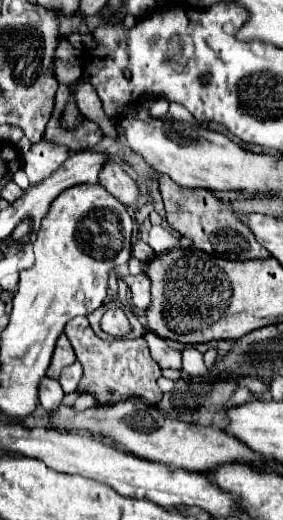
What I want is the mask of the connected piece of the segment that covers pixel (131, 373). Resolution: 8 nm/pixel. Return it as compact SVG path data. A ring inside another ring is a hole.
M75 317L65 327L65 335L69 337L75 355L83 367L83 377L79 381L79 393L91 393L97 399L97 405L109 405L127 401L131 397L141 397L149 405L157 405L163 397L163 391L157 387L157 379L161 377L161 367L151 359L149 347L145 339L113 339L111 343L99 339L87 317Z

